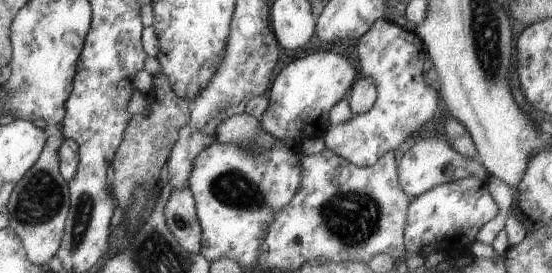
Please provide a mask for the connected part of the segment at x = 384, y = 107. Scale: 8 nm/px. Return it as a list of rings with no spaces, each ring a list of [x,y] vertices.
[[[389,19],[376,20],[371,28],[360,36],[357,42],[359,74],[373,78],[378,88],[376,103],[364,115],[353,115],[344,123],[329,124],[321,134],[327,150],[358,167],[373,166],[383,155],[393,151],[405,142],[409,136],[418,137],[432,128],[431,120],[439,108],[440,94],[431,86],[431,77],[425,77],[422,71],[424,49],[418,43],[415,31],[409,31]]]

